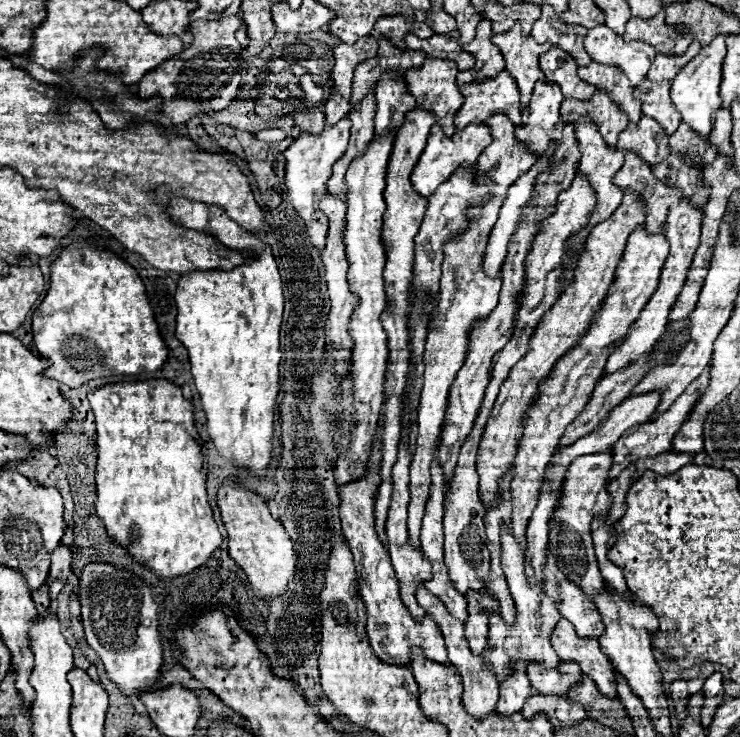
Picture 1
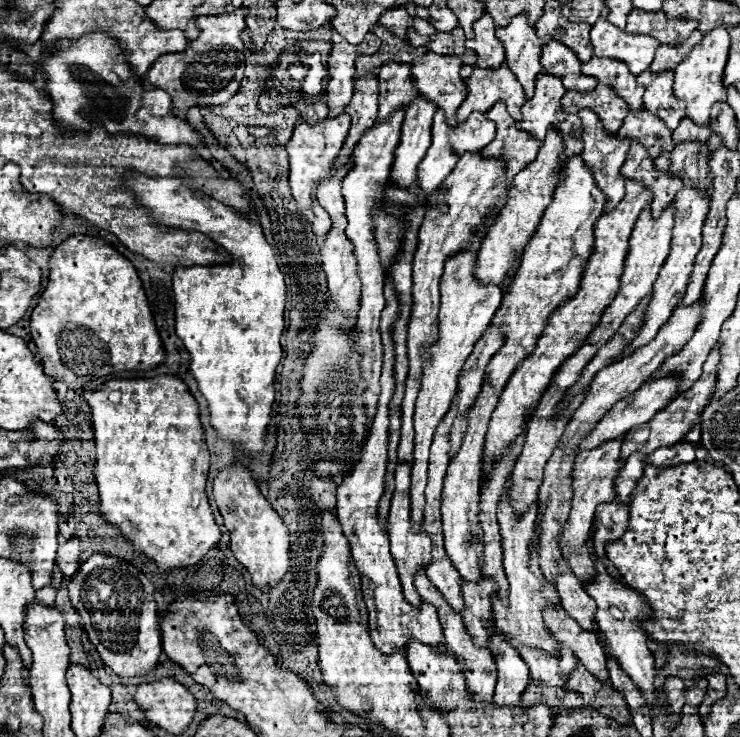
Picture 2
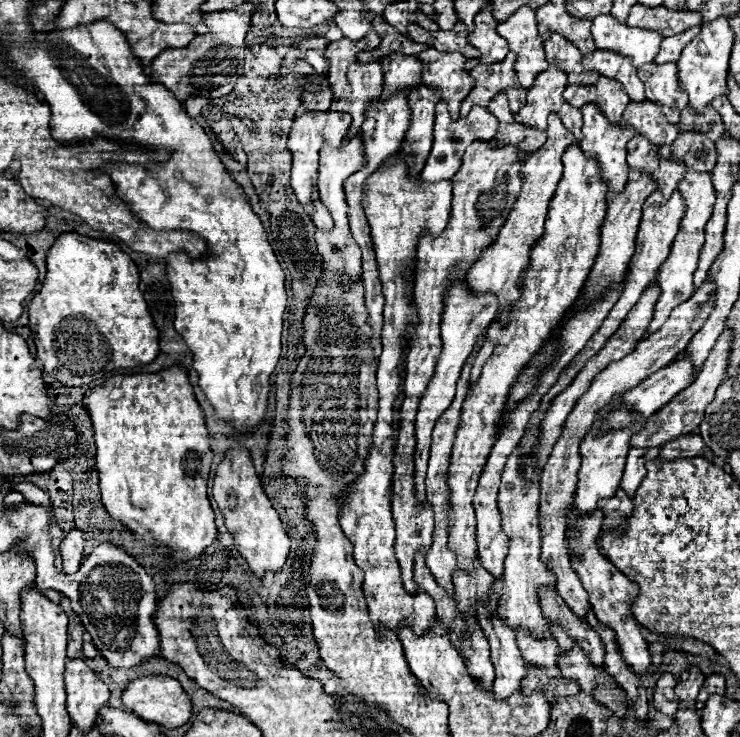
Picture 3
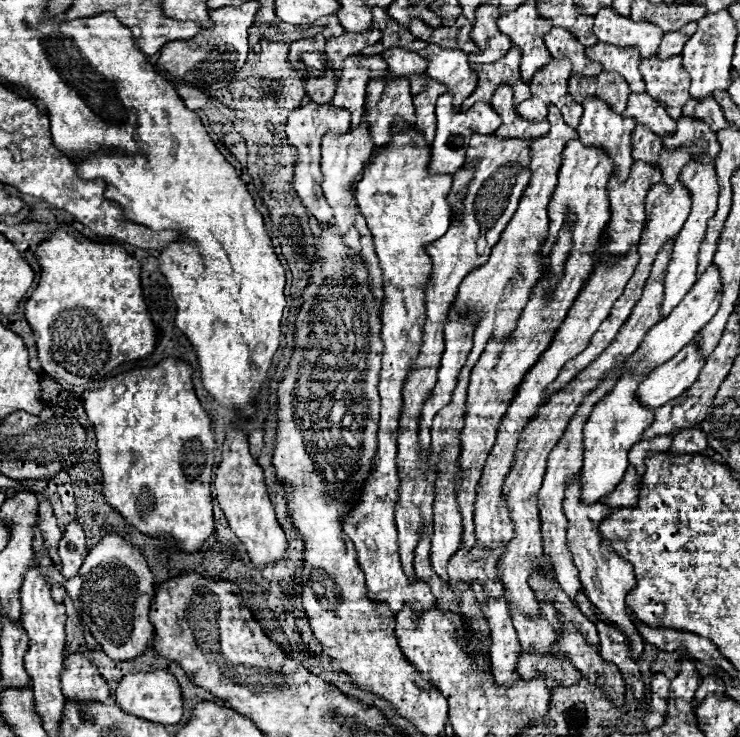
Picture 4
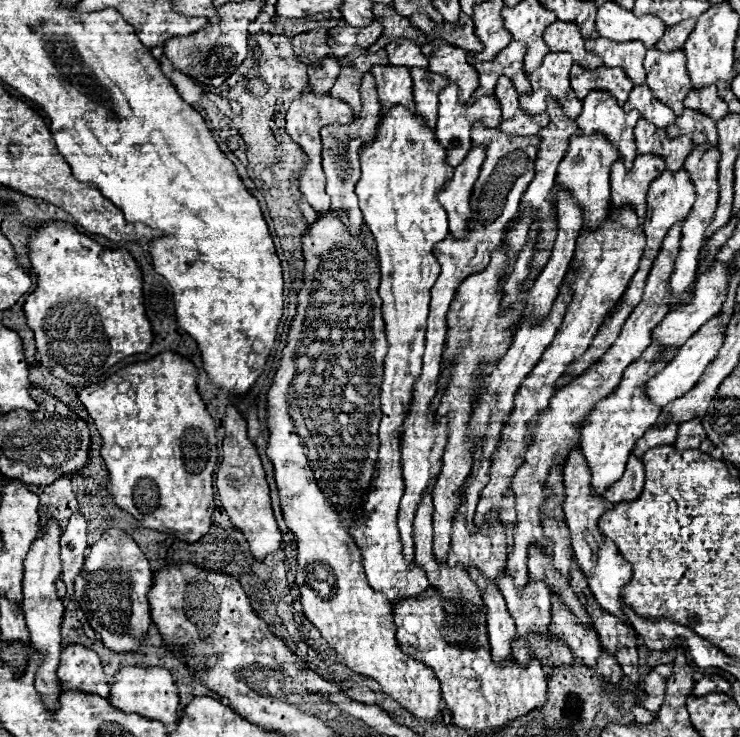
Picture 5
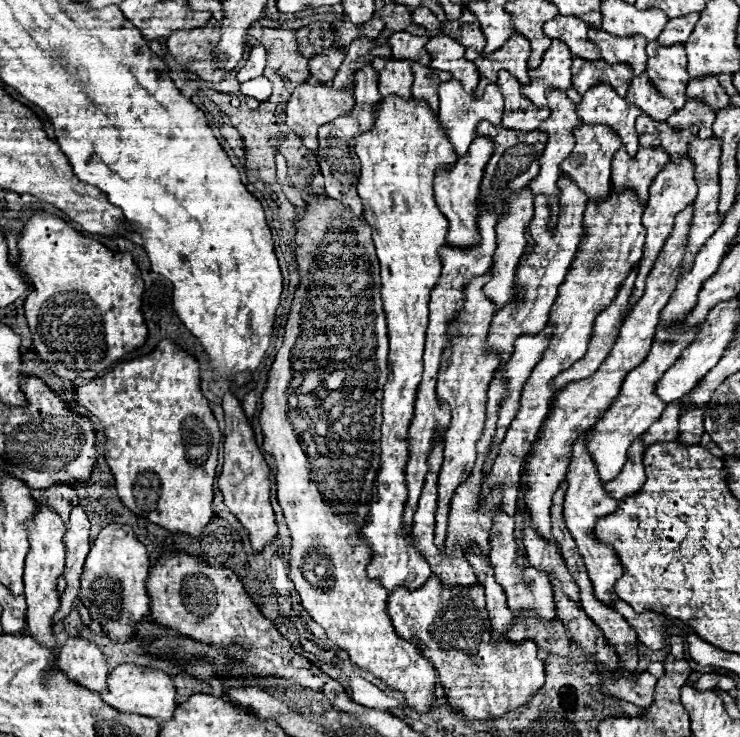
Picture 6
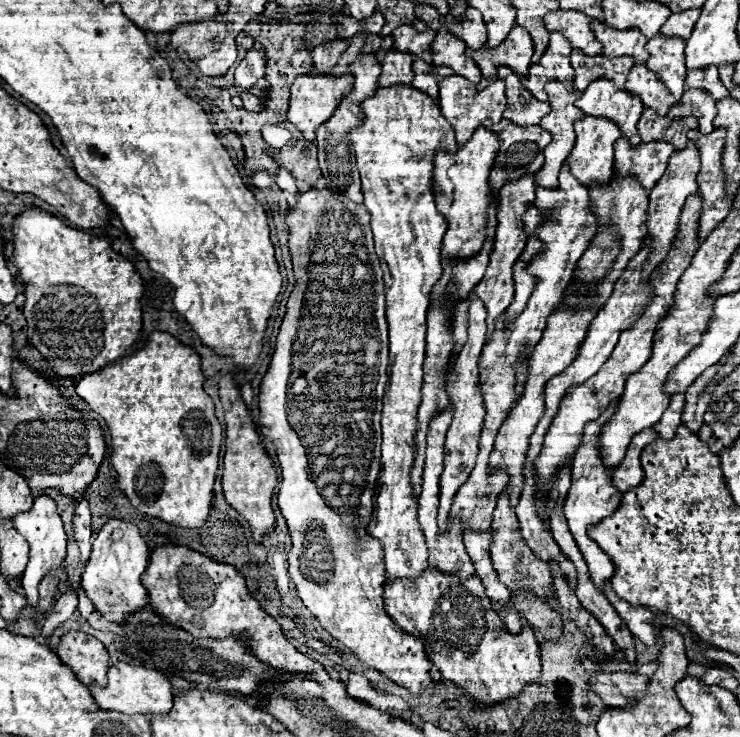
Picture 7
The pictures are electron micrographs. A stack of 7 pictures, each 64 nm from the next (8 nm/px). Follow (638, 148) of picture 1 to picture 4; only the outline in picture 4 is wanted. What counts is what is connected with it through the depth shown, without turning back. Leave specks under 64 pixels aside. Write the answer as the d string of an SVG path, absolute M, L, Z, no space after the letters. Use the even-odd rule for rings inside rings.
M640 92L640 94L630 94L628 106L624 110L624 118L634 116L640 124L646 124L654 134L666 136L676 130L676 122L668 116L662 104L650 98L650 94Z

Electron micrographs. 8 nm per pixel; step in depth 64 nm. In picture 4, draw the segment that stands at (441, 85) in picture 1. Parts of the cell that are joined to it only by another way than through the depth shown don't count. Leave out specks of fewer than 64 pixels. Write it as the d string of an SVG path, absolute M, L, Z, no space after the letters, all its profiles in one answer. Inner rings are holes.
M428 44L428 48L418 52L428 60L426 74L448 86L448 92L454 94L454 106L460 108L464 98L476 90L476 72L468 64L468 54L462 50L444 50L442 46Z

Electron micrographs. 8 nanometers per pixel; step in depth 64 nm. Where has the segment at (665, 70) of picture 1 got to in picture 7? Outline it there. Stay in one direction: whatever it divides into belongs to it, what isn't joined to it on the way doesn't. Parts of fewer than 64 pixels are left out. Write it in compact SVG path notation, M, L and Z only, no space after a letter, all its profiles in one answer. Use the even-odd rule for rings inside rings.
M684 10L680 14L672 14L668 18L668 22L664 22L662 34L678 36L678 38L686 40L692 34L692 28L694 28L698 16L700 16L700 10Z

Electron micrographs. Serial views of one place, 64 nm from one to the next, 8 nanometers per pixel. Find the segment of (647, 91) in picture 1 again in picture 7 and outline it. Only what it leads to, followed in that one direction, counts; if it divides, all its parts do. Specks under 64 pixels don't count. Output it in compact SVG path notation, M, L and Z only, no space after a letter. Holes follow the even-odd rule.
M658 34L656 38L650 38L646 44L646 50L650 52L648 68L654 70L660 80L664 80L666 88L674 94L676 100L680 100L680 94L684 92L684 78L686 78L686 64L684 64L684 40L672 36L666 38Z

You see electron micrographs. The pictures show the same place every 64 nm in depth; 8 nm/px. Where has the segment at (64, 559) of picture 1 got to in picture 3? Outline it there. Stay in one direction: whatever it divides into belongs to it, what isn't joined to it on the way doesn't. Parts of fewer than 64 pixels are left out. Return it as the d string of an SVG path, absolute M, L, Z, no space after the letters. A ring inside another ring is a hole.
M72 528L62 544L60 544L60 554L62 554L62 572L64 574L74 574L78 568L80 568L80 562L82 562L82 548L84 548L84 536L82 536L82 530L78 528Z

